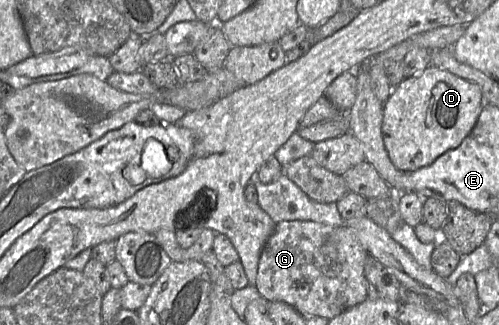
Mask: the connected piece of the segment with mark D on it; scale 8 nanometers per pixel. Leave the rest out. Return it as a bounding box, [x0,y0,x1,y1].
[382,66,483,172]

